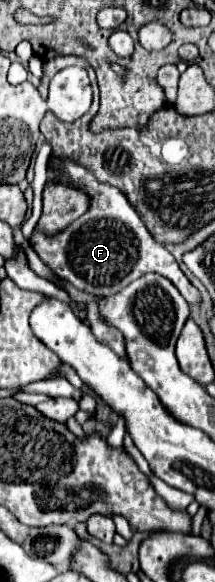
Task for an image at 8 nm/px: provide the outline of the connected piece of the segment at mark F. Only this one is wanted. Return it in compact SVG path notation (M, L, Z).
M51 156L49 168L61 174L51 178L53 182L75 188L89 198L89 210L83 216L79 216L75 222L71 222L67 228L63 228L61 232L45 234L35 228L29 236L31 248L57 276L71 282L81 292L103 298L103 296L117 294L133 280L149 272L155 272L171 280L173 286L181 292L181 296L189 304L199 302L197 288L185 278L177 260L165 250L163 244L153 240L153 236L147 232L139 214L131 208L127 198L115 186L95 180L95 176L85 166L67 158Z

